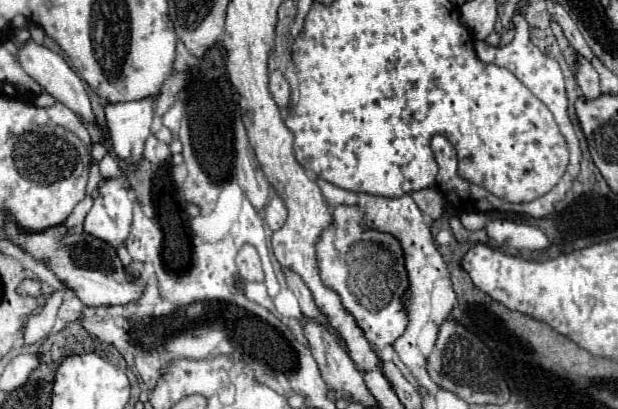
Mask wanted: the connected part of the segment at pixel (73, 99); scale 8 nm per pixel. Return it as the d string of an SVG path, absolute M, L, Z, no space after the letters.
M33 40L25 42L21 48L19 48L19 62L23 66L23 70L43 86L43 90L47 94L51 94L57 102L65 104L67 108L71 108L77 116L81 116L85 122L91 122L95 124L95 116L91 112L91 104L89 104L89 96L85 92L85 84L83 80L75 74L75 70L55 52L51 52L49 48L41 46L41 44L35 44Z

